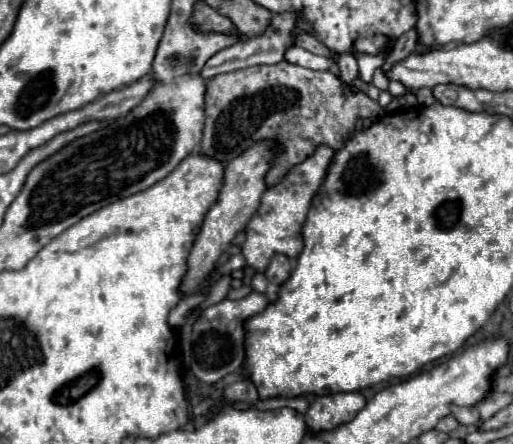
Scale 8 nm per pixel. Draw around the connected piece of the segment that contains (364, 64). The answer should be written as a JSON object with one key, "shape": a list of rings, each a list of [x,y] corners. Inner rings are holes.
{"shape":[[[381,52],[377,55],[370,54],[357,54],[355,55],[359,66],[359,72],[362,80],[366,83],[371,83],[374,71],[382,66],[387,52]]]}

